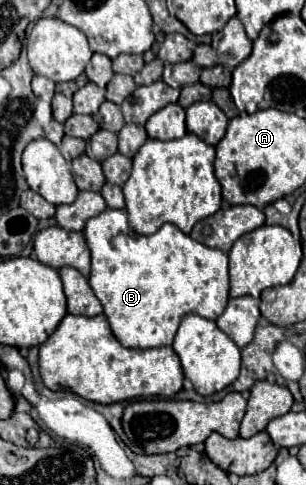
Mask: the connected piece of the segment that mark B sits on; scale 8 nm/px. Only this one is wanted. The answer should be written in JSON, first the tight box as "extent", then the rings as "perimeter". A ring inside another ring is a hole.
{"extent":[83,209,229,349],"perimeter":[[[105,209],[103,213],[87,221],[83,235],[91,249],[89,285],[101,301],[109,325],[123,347],[151,349],[171,345],[179,321],[187,313],[199,313],[201,317],[213,321],[225,311],[225,305],[229,301],[227,255],[219,249],[211,249],[207,245],[201,245],[199,241],[193,241],[175,225],[163,225],[153,235],[137,235],[127,223],[125,209]]]}

